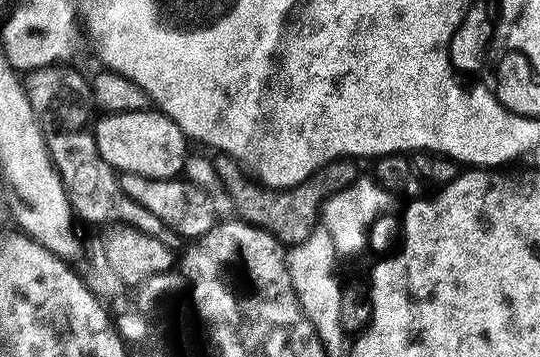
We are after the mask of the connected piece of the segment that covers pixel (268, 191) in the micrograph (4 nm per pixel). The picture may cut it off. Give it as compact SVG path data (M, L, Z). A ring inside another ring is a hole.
M218 154L215 162L219 181L225 186L225 192L229 194L236 214L241 214L238 216L251 226L271 233L289 249L303 245L303 241L307 241L307 237L311 237L311 233L317 231L328 199L355 185L357 179L363 175L363 171L357 168L360 166L356 162L342 161L327 165L302 187L276 191L274 187L266 187L260 179L250 174L238 159L233 159L230 155Z

